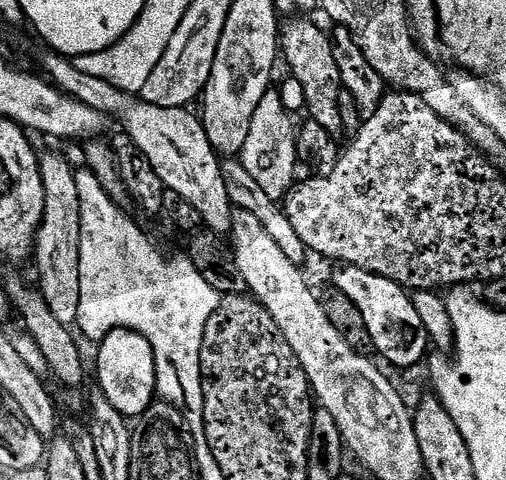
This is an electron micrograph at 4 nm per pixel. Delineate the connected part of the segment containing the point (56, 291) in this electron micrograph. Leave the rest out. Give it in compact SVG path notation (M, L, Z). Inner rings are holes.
M56 155L41 157L41 170L46 188L47 213L42 230L52 239L56 249L52 252L52 294L47 297L54 314L67 326L76 326L82 305L82 278L79 276L83 264L83 247L86 246L83 228L85 201L79 196L75 169L69 162Z

